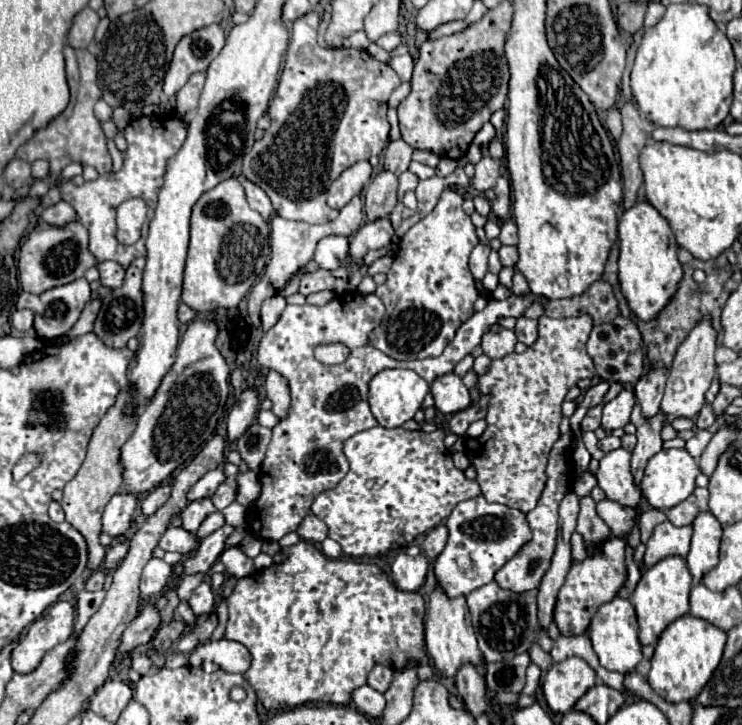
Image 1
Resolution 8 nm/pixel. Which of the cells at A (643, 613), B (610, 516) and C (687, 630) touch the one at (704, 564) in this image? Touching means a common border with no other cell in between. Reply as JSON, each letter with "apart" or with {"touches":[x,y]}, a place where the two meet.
{"A":{"touches":[689,569]},"B":"apart","C":"apart"}

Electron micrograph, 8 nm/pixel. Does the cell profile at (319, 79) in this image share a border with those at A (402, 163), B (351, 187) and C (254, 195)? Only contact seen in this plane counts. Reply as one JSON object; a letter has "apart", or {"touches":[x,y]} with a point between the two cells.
{"A":{"touches":[385,149]},"B":{"touches":[335,179]},"C":{"touches":[262,191]}}

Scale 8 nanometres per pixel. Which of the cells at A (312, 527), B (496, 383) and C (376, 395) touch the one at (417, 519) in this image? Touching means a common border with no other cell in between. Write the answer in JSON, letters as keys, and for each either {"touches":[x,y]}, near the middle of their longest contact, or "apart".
{"A":{"touches":[322,521]},"B":{"touches":[478,485]},"C":{"touches":[389,428]}}

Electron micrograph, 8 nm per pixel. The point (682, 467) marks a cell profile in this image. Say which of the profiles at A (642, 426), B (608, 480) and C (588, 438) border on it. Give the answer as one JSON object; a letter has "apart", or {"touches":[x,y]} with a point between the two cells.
{"A":{"touches":[646,464]},"B":{"touches":[642,493]},"C":"apart"}

